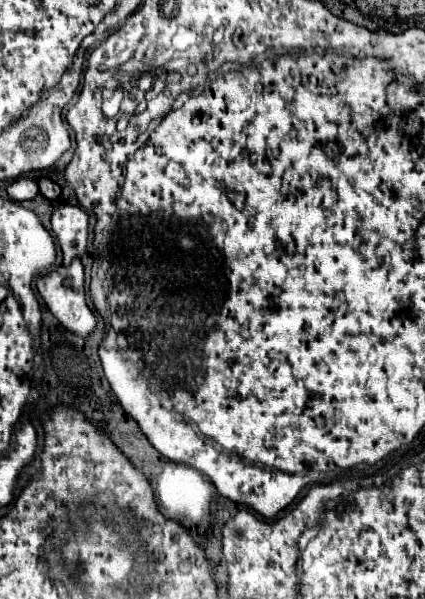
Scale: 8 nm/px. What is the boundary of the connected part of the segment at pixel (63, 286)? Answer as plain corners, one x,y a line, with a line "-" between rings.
74,260
68,268
60,266
58,270
50,272
48,276
38,278
36,286
38,286
38,292
44,300
44,304
48,306
48,310
60,320
60,324
68,332
72,332
80,338
88,338
96,330
96,316
86,304
86,280
84,280
84,266
80,260

